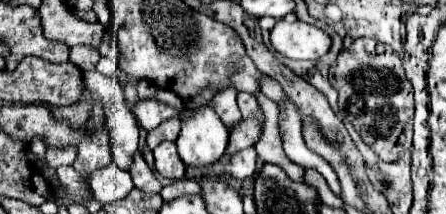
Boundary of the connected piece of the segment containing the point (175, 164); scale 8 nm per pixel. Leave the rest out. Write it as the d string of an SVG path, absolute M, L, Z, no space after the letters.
M163 141L153 149L155 155L155 167L157 173L169 179L183 179L185 175L185 163L179 159L177 147L173 141Z

